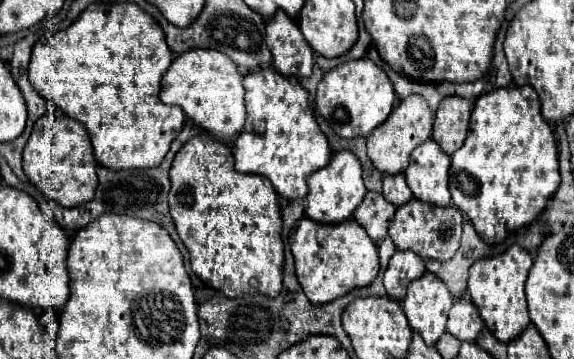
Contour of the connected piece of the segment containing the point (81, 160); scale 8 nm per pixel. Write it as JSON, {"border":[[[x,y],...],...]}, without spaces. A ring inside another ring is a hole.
{"border":[[[44,115],[36,121],[30,141],[24,147],[22,167],[32,184],[36,185],[45,197],[54,199],[62,207],[78,207],[94,199],[98,177],[90,135],[86,133],[82,123],[72,121],[70,117]]]}

